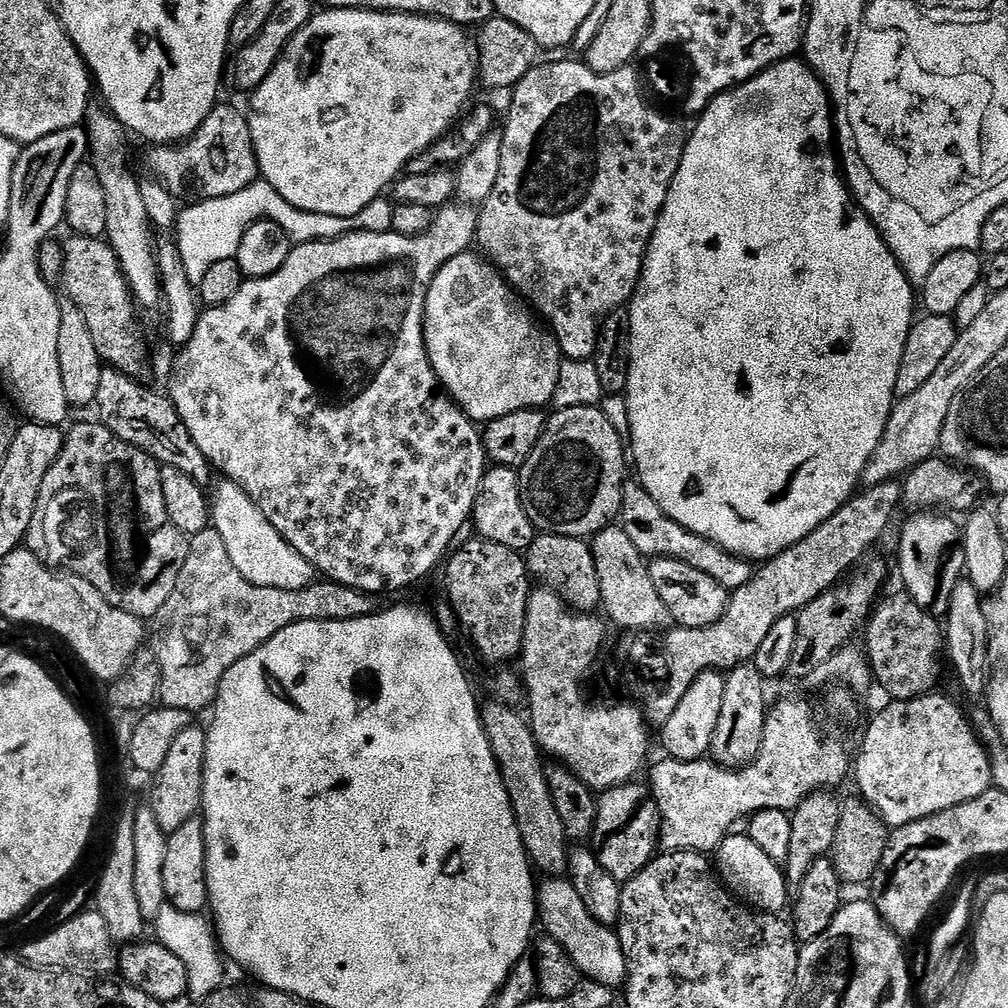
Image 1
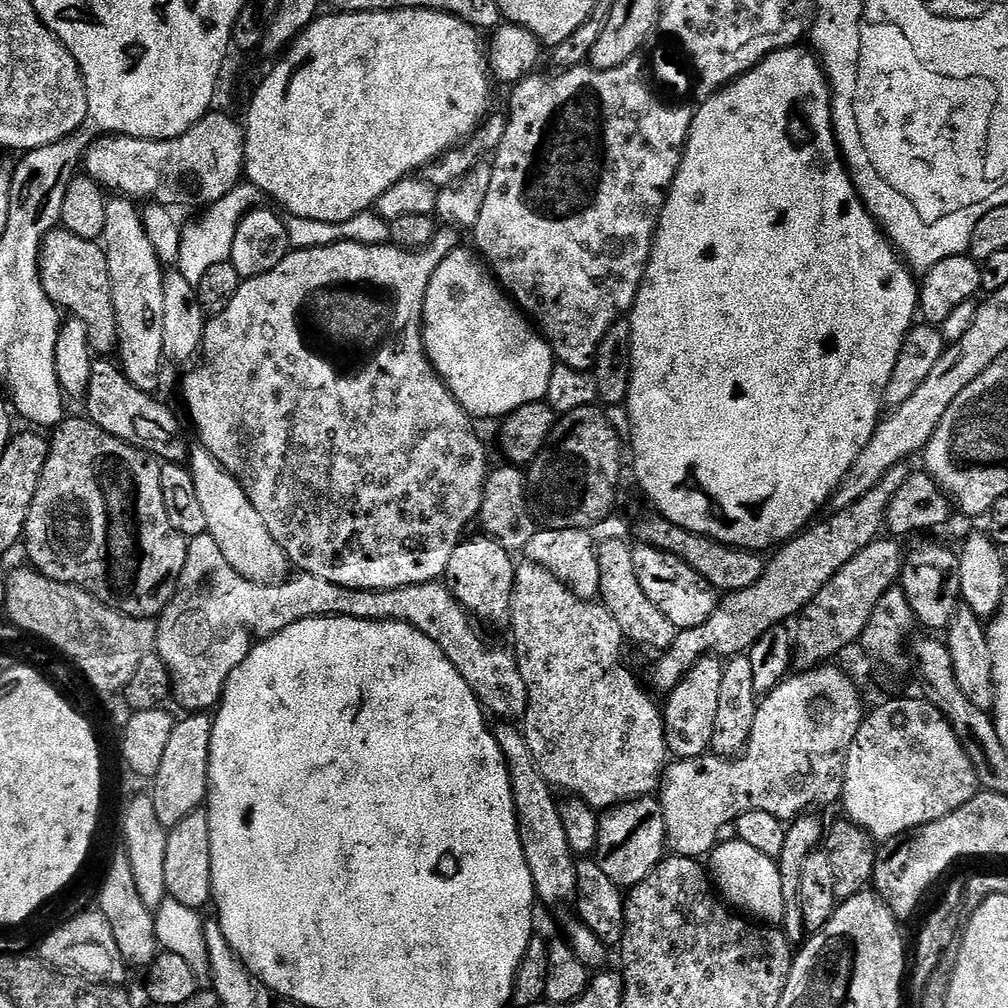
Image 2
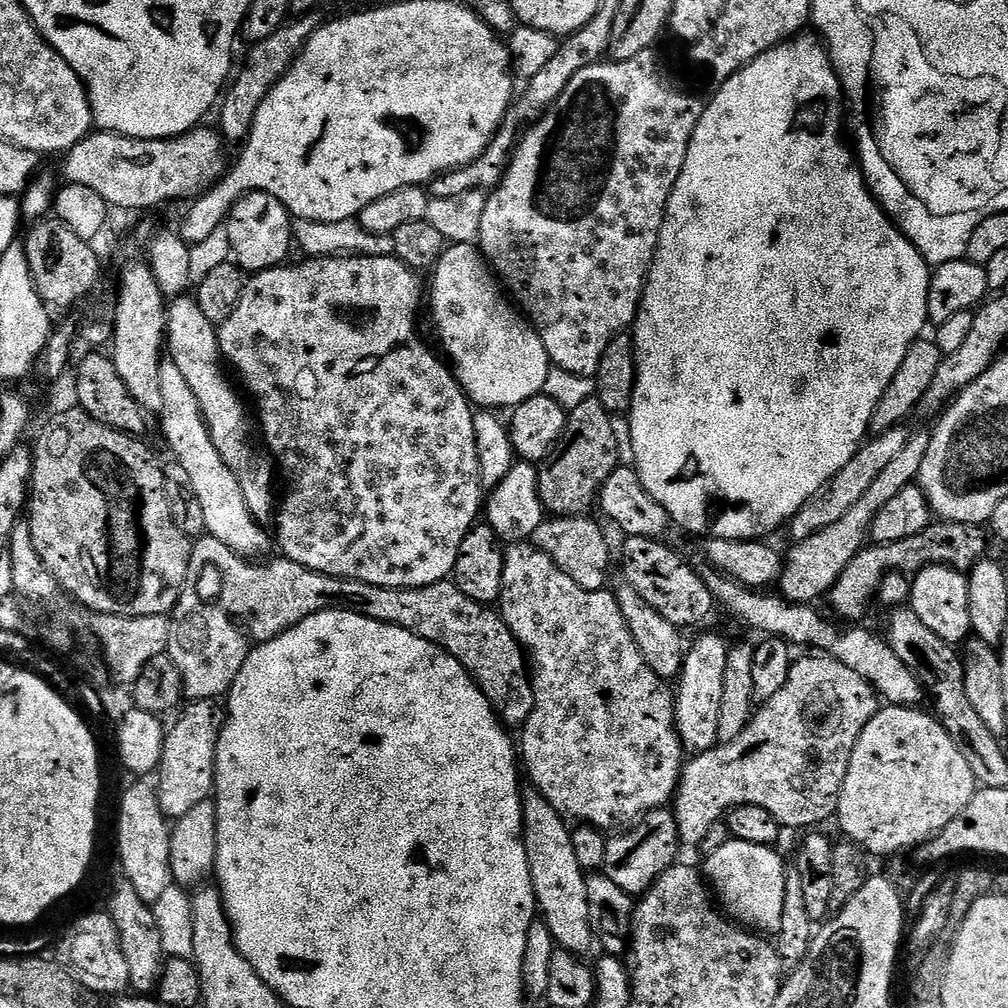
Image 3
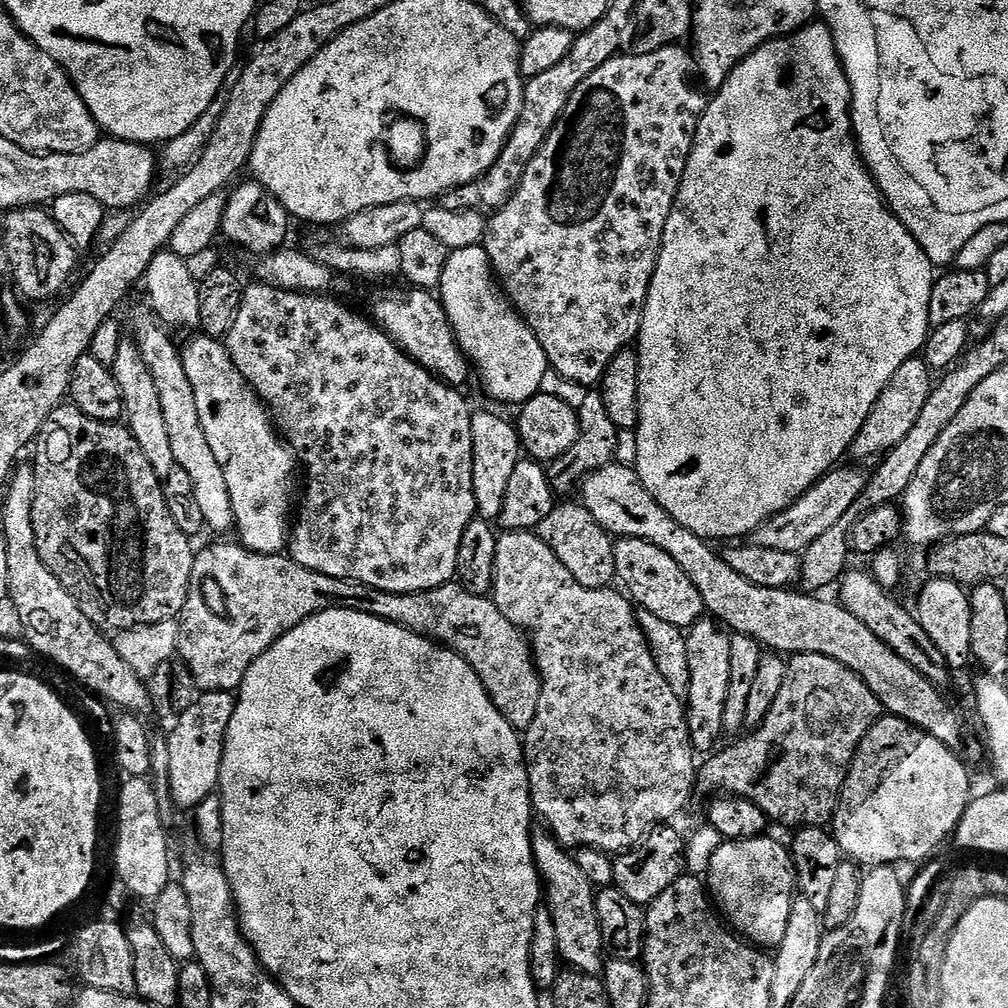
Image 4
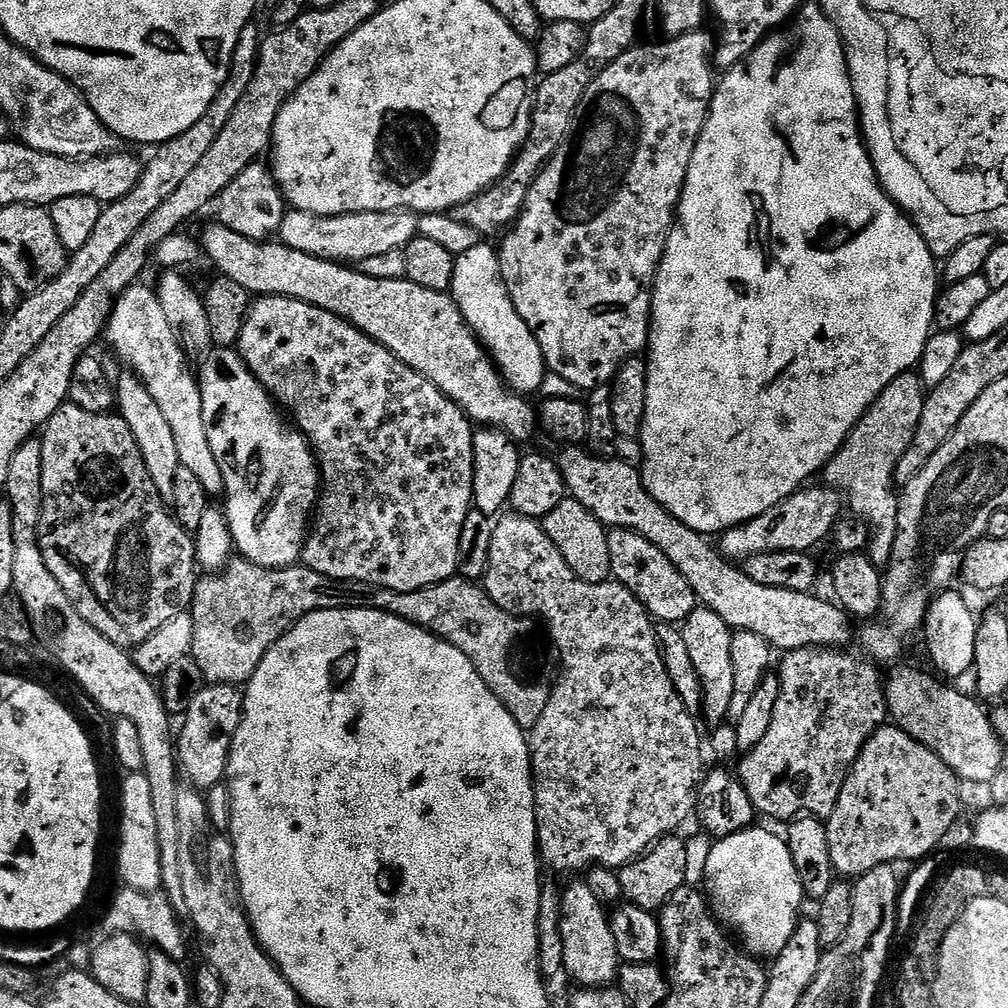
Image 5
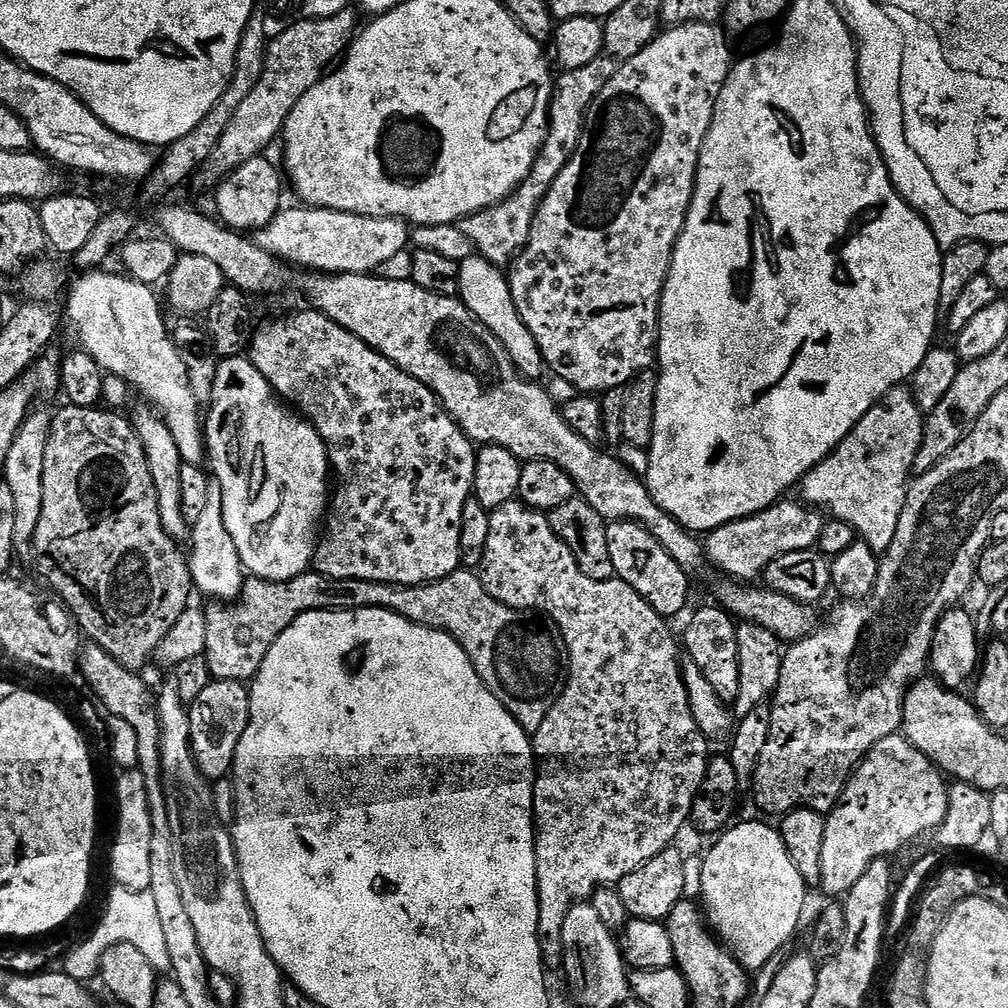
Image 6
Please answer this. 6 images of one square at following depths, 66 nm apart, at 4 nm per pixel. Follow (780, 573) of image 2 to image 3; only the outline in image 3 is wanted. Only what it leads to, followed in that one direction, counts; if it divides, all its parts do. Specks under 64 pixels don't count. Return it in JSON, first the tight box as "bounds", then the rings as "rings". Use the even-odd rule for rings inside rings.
{"bounds":[778,431,930,604],"rings":[[[913,431],[908,437],[906,446],[898,453],[898,458],[890,462],[890,466],[878,474],[878,482],[866,490],[862,502],[856,503],[846,514],[846,518],[838,518],[834,526],[826,526],[826,530],[818,530],[818,534],[810,534],[810,538],[795,541],[792,549],[786,552],[784,569],[778,581],[778,592],[783,599],[794,604],[812,604],[816,599],[827,597],[833,586],[838,582],[842,570],[850,566],[860,549],[865,547],[869,539],[871,524],[875,515],[882,510],[886,502],[892,501],[906,487],[917,483],[922,470],[922,458],[926,458],[926,450],[930,446],[930,435],[927,431]]]}

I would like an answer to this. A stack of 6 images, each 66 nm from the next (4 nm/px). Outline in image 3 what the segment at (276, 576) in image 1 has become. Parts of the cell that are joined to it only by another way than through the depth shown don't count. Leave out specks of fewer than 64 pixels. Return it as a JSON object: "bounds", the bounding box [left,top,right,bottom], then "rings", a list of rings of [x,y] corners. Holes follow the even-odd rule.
{"bounds":[161,362,270,558],"rings":[[[171,362],[161,363],[162,370],[162,406],[164,407],[162,419],[164,419],[164,436],[168,439],[168,448],[173,452],[174,460],[179,463],[183,469],[187,471],[190,477],[194,494],[197,495],[198,503],[202,506],[203,517],[205,518],[205,533],[214,538],[218,538],[218,542],[226,542],[226,546],[230,546],[230,550],[234,550],[240,556],[245,558],[256,558],[252,556],[269,555],[268,540],[270,544],[270,536],[263,532],[261,525],[250,514],[250,510],[246,506],[246,498],[242,498],[242,486],[238,482],[238,478],[230,470],[230,466],[226,466],[226,462],[222,462],[222,454],[218,454],[218,450],[214,446],[214,442],[208,433],[208,426],[204,423],[204,415],[198,406],[198,398],[194,398],[194,390],[190,390],[186,378],[178,371],[178,366],[174,366]]]}

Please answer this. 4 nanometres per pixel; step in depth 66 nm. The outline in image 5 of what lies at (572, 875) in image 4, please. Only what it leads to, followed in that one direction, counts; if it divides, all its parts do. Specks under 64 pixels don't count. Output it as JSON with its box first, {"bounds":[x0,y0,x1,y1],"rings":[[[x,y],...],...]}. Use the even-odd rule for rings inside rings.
{"bounds":[559,880,622,988],"rings":[[[584,880],[572,883],[565,892],[559,893],[560,898],[560,933],[562,934],[562,954],[564,955],[564,970],[567,979],[577,980],[581,988],[603,988],[617,983],[622,963],[615,945],[614,935],[611,934],[609,913],[605,905],[594,898]]]}

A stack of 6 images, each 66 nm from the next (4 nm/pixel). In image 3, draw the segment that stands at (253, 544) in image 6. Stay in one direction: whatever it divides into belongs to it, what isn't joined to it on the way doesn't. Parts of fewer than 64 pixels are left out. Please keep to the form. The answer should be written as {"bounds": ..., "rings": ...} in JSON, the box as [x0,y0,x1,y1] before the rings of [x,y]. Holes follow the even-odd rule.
{"bounds":[166,294,274,522],"rings":[[[192,294],[175,297],[167,305],[167,309],[166,352],[170,362],[178,366],[178,371],[185,376],[190,390],[194,390],[194,398],[198,398],[198,406],[204,415],[204,423],[208,426],[210,438],[218,454],[222,454],[222,462],[226,462],[226,466],[230,466],[230,470],[238,478],[242,486],[242,498],[246,498],[250,514],[257,522],[271,521],[274,516],[274,500],[272,504],[274,464],[267,455],[256,456],[255,446],[248,441],[248,435],[252,432],[251,426],[248,425],[248,412],[240,401],[241,393],[239,391],[236,393],[232,389],[231,382],[224,377],[225,365],[220,355],[217,325],[212,324],[210,318],[206,318],[206,314],[202,314],[195,295]]]}

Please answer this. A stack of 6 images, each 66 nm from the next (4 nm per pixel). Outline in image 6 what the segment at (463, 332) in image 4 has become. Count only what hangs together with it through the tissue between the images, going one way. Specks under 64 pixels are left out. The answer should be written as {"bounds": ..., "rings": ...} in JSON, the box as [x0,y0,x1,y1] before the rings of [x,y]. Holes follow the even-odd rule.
{"bounds":[458,254,546,382],"rings":[[[473,254],[470,258],[466,258],[465,260],[459,261],[460,265],[460,291],[458,293],[458,299],[460,299],[463,304],[465,304],[466,307],[468,307],[469,310],[474,314],[474,318],[478,318],[478,322],[482,322],[482,326],[486,326],[486,330],[490,330],[495,334],[495,336],[498,338],[498,342],[502,344],[505,350],[508,351],[510,354],[510,358],[514,362],[514,366],[517,368],[517,370],[523,374],[527,379],[536,382],[539,381],[541,378],[540,375],[545,375],[546,372],[546,365],[544,362],[544,359],[542,358],[542,354],[538,350],[538,342],[534,342],[534,334],[530,334],[530,330],[526,330],[526,326],[522,322],[522,318],[518,314],[518,310],[514,306],[514,298],[512,297],[512,291],[510,290],[510,286],[508,285],[508,277],[505,275],[505,273],[502,271],[501,265],[498,264],[491,264],[490,262],[486,262],[486,258],[482,258],[481,256],[477,256]]]}

